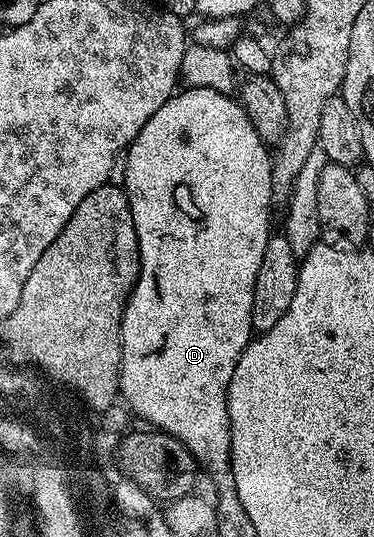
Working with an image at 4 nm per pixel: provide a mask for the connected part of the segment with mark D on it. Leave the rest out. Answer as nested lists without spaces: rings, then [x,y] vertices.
[[[191,88],[175,91],[148,122],[136,134],[124,153],[126,169],[122,172],[121,183],[128,202],[132,222],[138,235],[138,280],[130,291],[126,309],[122,315],[122,367],[118,382],[126,389],[128,402],[134,404],[138,412],[148,417],[151,429],[166,432],[172,438],[179,440],[193,454],[199,469],[210,472],[231,471],[230,415],[228,414],[228,386],[232,382],[232,370],[236,370],[236,362],[240,362],[240,354],[249,346],[254,327],[252,326],[252,298],[256,290],[256,274],[260,274],[260,262],[264,262],[264,246],[268,246],[272,229],[270,229],[270,204],[274,200],[272,186],[271,149],[256,134],[250,115],[243,110],[241,103],[233,95],[218,93],[208,88]]]

